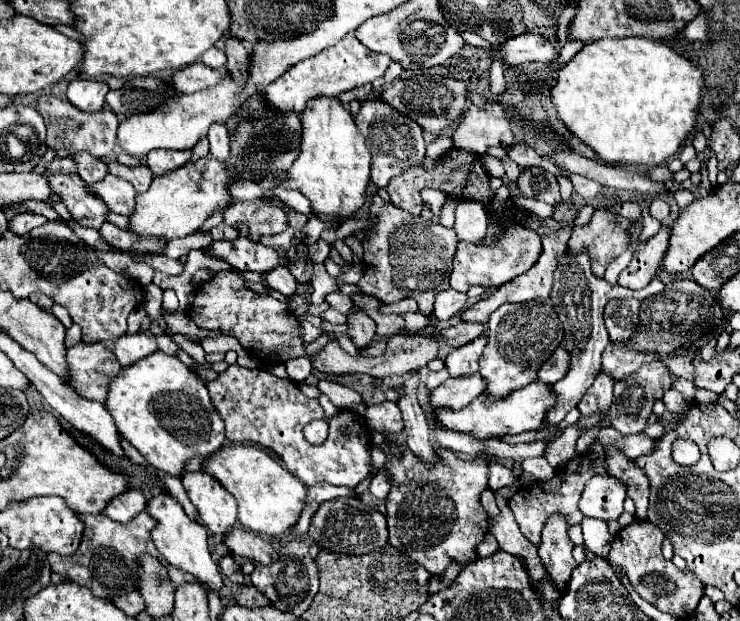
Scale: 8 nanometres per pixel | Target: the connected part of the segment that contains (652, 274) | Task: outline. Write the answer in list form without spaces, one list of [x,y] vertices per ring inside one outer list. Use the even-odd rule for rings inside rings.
[[[663,225],[657,235],[639,243],[629,267],[623,269],[619,275],[619,285],[629,289],[647,287],[663,269],[661,263],[669,249],[669,237],[671,237],[671,227]]]

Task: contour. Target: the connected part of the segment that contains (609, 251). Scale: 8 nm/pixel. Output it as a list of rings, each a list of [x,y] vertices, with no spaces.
[[[617,214],[612,216],[593,215],[587,227],[575,227],[569,239],[571,255],[581,251],[589,253],[591,271],[595,277],[603,279],[607,265],[617,259],[623,251],[627,251],[629,244],[628,228],[634,223]]]

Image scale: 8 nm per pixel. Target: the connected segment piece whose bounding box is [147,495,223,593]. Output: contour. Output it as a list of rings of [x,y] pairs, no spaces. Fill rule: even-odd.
[[[157,495],[147,503],[147,513],[157,519],[157,527],[153,529],[151,537],[155,541],[157,551],[167,559],[169,565],[187,571],[191,575],[197,577],[197,581],[201,583],[201,587],[211,593],[211,591],[221,591],[223,589],[223,579],[219,573],[219,567],[215,565],[215,561],[211,559],[211,553],[207,549],[207,531],[199,521],[193,521],[187,517],[187,513],[183,511],[181,503],[175,501],[171,495]]]

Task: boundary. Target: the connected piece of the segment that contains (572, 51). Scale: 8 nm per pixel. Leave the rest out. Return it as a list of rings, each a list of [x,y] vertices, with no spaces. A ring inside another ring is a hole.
[[[568,40],[565,42],[564,46],[561,48],[560,57],[555,61],[555,65],[551,69],[557,69],[561,65],[569,62],[584,46],[581,41]]]

